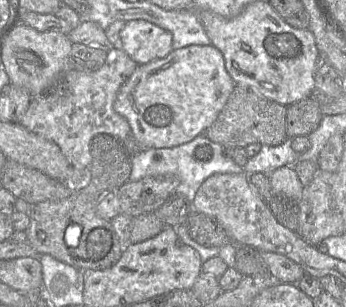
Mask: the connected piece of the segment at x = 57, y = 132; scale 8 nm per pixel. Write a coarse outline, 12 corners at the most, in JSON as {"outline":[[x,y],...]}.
{"outline":[[118,45],[32,98],[20,125],[77,171],[98,134],[132,135],[114,110],[138,66]]}

